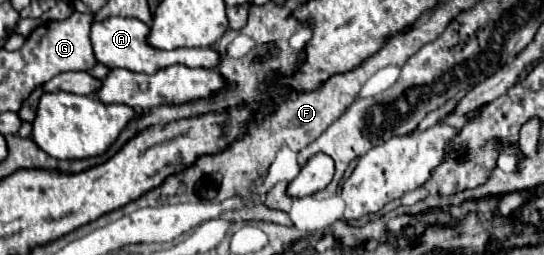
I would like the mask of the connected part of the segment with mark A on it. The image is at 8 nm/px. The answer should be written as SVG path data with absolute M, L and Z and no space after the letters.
M107 17L103 21L95 21L91 27L91 45L97 63L107 65L109 69L113 67L125 67L129 71L145 71L145 73L155 73L161 67L169 65L187 65L187 67L203 67L203 69L213 69L219 61L219 53L215 53L211 47L207 49L173 49L173 51L159 51L147 45L145 37L149 33L149 27L141 23L139 19L129 19L129 17Z

